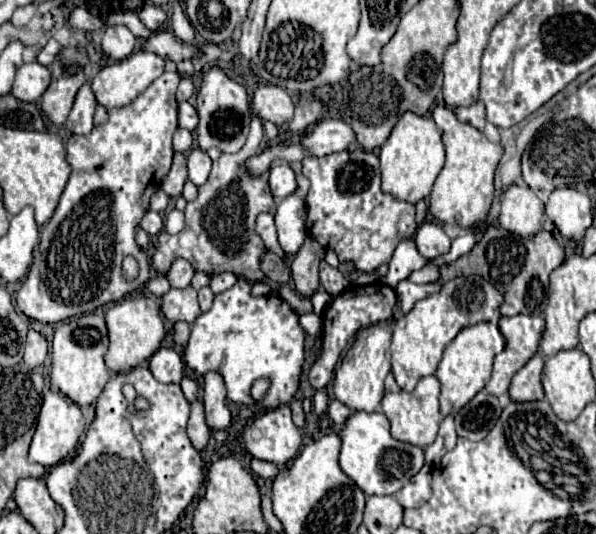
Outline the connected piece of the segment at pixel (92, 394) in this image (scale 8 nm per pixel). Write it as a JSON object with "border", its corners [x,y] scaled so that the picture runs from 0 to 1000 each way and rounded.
{"border":[[[138,588],[114,596],[97,607],[87,633],[87,689],[84,715],[131,760],[148,760],[161,753],[174,719],[185,708],[185,693],[174,682],[174,663],[181,655],[181,622],[174,592],[168,588]]]}

